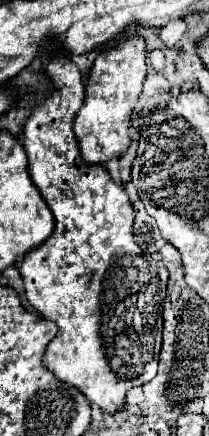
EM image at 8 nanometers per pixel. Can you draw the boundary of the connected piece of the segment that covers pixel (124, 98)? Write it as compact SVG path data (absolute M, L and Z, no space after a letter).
M140 34L126 36L116 48L104 50L96 56L90 72L88 72L88 86L86 86L86 100L74 118L74 132L80 142L80 152L86 164L106 164L110 158L118 158L130 146L130 114L138 102L142 92L142 84L146 78L146 42Z

